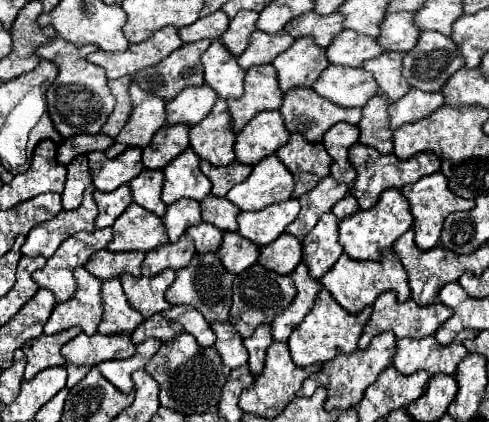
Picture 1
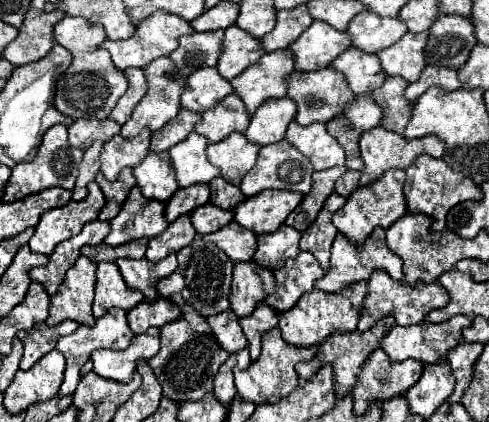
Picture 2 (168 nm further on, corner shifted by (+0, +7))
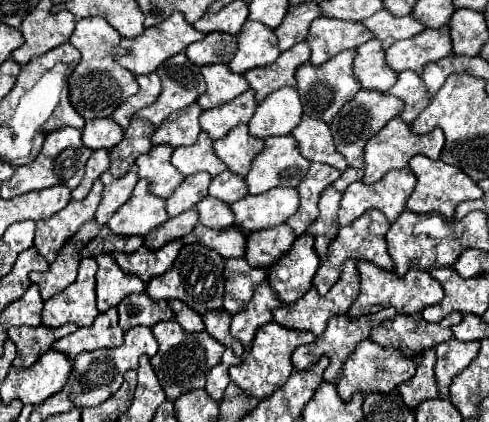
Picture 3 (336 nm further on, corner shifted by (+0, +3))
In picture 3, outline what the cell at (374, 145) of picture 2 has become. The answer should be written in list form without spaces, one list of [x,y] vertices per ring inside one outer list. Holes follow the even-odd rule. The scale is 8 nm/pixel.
[[[400,117],[392,119],[384,129],[380,129],[364,147],[364,183],[380,181],[392,169],[404,169],[414,155],[426,155],[430,159],[438,159],[444,145],[442,129],[434,129],[426,135],[416,135],[410,131],[410,125],[404,123]]]

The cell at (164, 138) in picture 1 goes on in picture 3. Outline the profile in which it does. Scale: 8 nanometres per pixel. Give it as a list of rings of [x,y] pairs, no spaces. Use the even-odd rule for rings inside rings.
[[[192,103],[192,105],[184,107],[182,111],[172,113],[172,117],[168,117],[154,131],[152,145],[162,145],[162,143],[168,143],[172,147],[194,145],[194,141],[200,133],[200,125],[198,125],[200,115],[202,115],[202,109],[198,103]]]

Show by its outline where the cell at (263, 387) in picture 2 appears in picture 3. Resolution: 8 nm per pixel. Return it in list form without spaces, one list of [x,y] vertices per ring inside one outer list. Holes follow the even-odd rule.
[[[270,321],[268,325],[260,327],[254,335],[254,341],[250,345],[250,351],[246,353],[244,361],[236,367],[230,367],[230,379],[240,385],[248,395],[256,397],[256,399],[264,399],[268,395],[272,395],[278,387],[282,387],[286,383],[286,379],[290,377],[290,373],[294,371],[292,365],[292,351],[298,345],[304,343],[312,343],[314,337],[312,333],[292,333],[292,329],[282,329],[282,325],[276,325],[274,321]]]

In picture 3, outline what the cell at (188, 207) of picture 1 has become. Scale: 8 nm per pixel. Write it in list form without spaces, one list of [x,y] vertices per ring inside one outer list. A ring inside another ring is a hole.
[[[196,173],[196,175],[188,175],[182,185],[166,199],[166,211],[170,217],[180,215],[182,211],[194,207],[200,199],[204,199],[208,195],[208,185],[210,185],[210,175],[208,173]]]

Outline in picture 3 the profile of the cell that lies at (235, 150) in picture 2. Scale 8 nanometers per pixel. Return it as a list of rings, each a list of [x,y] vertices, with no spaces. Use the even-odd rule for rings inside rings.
[[[236,125],[232,133],[226,133],[222,139],[214,141],[214,151],[218,159],[222,159],[230,171],[246,177],[250,171],[252,159],[264,149],[264,139],[252,137],[248,133],[248,125]]]

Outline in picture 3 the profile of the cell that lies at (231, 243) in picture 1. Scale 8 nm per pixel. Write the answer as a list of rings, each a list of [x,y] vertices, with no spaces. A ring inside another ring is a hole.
[[[196,225],[192,233],[182,237],[182,243],[198,243],[208,249],[214,249],[220,253],[224,259],[230,257],[244,257],[246,249],[246,233],[240,231],[238,227],[228,227],[228,229],[208,229],[204,225]]]

